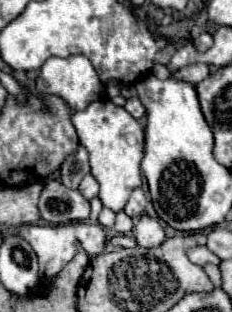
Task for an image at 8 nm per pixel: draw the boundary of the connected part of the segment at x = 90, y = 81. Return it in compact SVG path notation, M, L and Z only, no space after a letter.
M68 56L68 58L48 58L40 68L40 76L36 80L38 96L58 96L62 98L70 110L84 110L88 104L102 98L102 82L86 56Z

